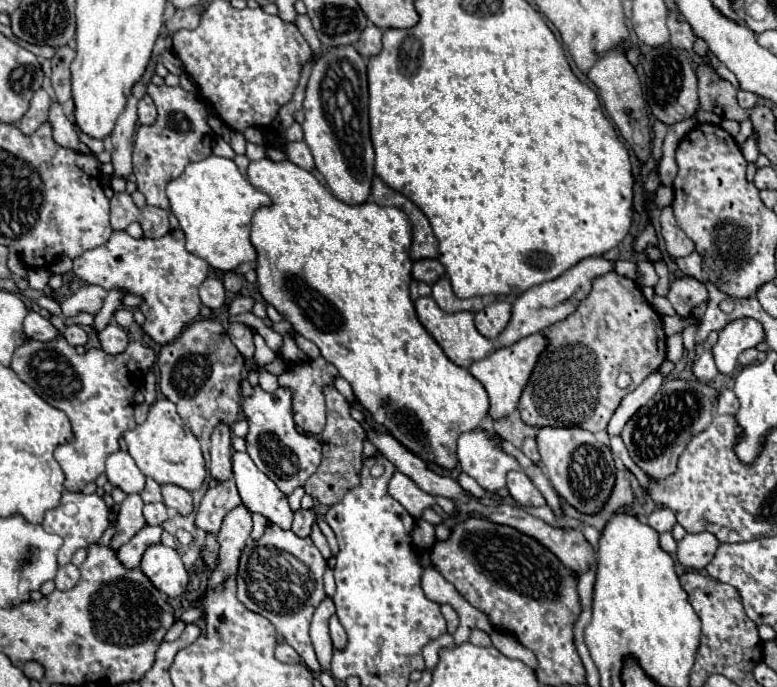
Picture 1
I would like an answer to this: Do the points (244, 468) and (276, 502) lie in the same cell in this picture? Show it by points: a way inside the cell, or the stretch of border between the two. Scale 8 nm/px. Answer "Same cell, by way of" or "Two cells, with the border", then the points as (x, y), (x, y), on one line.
Same cell, by way of (258, 486)

